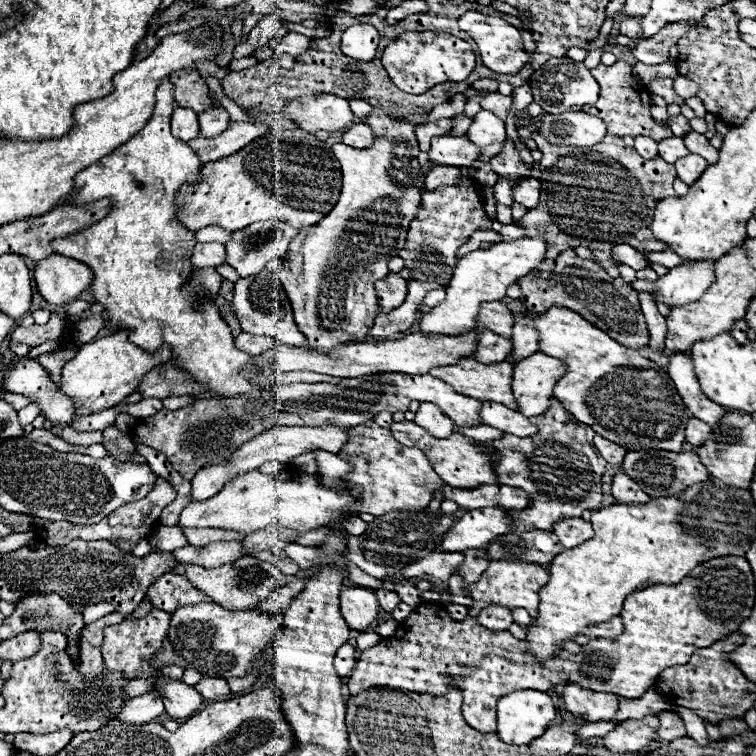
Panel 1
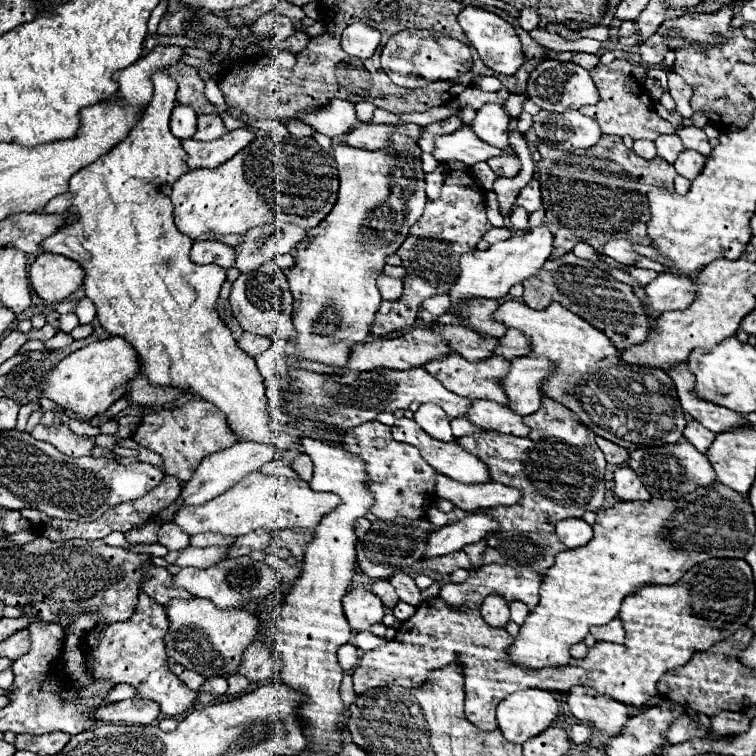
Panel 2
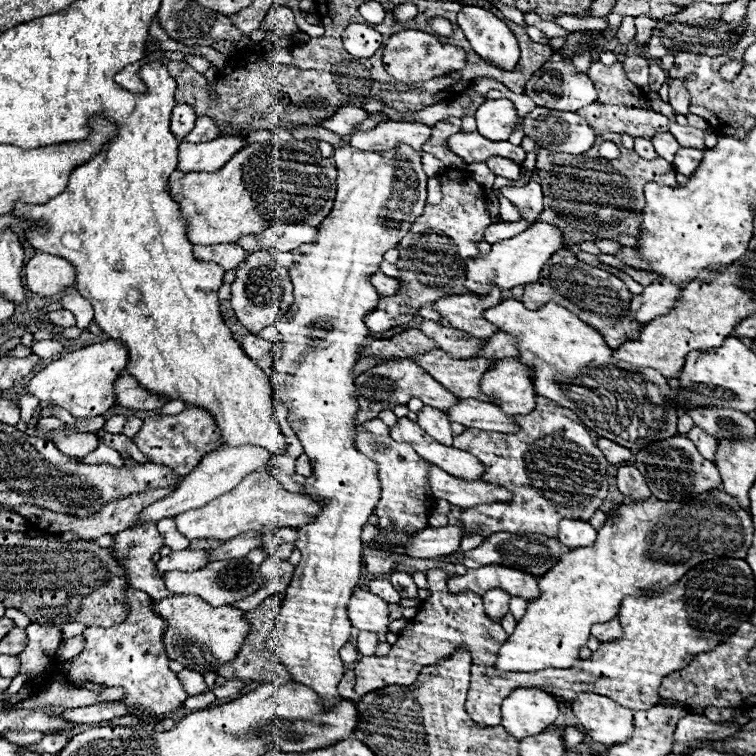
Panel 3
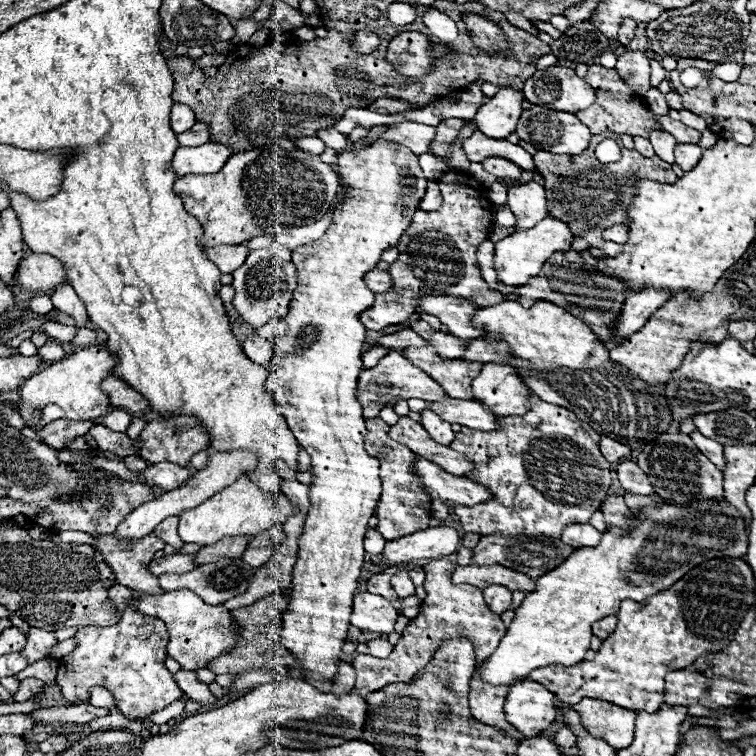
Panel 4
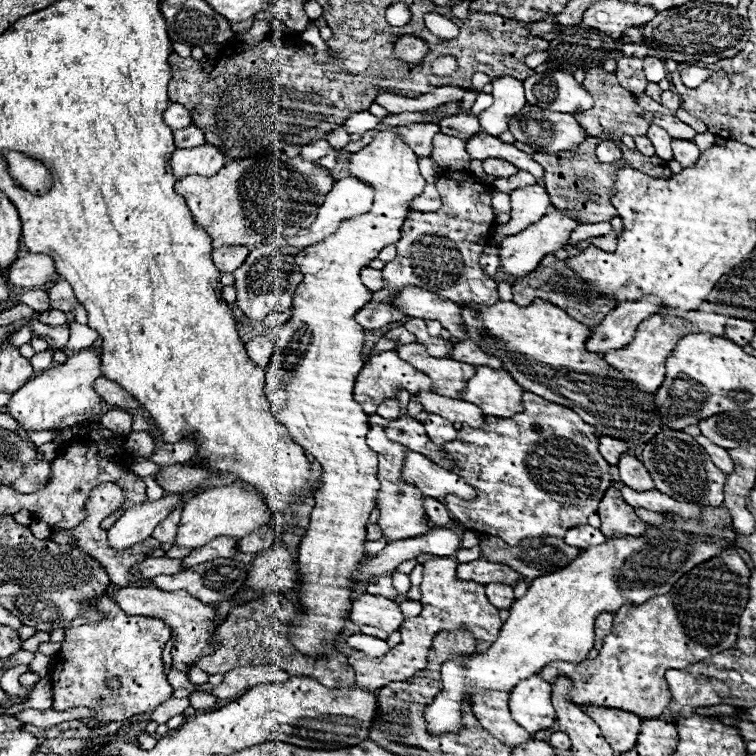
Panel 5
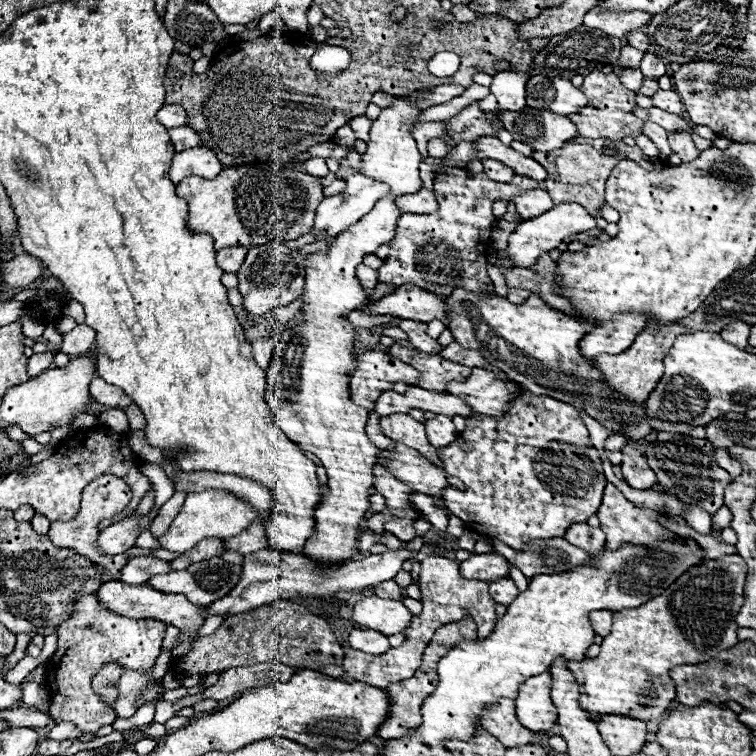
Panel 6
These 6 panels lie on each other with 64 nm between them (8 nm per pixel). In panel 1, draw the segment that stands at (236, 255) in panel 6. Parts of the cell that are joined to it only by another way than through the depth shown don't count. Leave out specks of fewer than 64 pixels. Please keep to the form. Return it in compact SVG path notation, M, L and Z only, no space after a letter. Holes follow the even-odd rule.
M204 242L196 244L192 252L192 264L198 268L222 266L226 264L226 248L220 242Z

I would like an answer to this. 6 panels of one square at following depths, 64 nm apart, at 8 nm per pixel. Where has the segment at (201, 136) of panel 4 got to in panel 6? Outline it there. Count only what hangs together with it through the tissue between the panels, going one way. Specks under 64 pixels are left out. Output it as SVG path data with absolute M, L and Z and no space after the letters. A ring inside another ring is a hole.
M182 126L182 128L176 128L176 130L168 130L168 134L170 134L170 140L172 140L176 152L200 146L200 138L188 126Z

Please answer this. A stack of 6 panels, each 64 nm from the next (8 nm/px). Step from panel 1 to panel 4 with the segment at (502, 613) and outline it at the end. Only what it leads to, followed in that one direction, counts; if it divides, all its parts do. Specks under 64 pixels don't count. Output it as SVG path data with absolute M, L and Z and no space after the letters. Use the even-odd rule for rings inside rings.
M492 584L492 586L488 586L484 590L484 596L486 596L486 604L496 614L506 612L510 608L510 604L512 604L512 592L508 588L504 588L504 586Z

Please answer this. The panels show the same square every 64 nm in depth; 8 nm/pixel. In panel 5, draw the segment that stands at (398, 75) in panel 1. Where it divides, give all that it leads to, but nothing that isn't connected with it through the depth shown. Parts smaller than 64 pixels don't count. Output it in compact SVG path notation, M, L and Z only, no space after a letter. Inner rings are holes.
M406 34L396 40L396 54L394 56L408 62L408 64L420 64L426 52L428 52L428 46L422 38Z

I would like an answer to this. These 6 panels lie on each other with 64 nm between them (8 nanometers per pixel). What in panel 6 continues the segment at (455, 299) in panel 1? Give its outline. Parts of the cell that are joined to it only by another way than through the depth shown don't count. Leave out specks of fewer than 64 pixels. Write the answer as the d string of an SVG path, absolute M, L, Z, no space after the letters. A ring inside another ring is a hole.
M556 204L552 210L536 216L536 218L528 218L522 220L516 228L516 232L508 238L508 254L510 254L510 262L514 262L516 266L532 266L536 262L538 256L558 248L562 242L566 242L572 234L576 236L584 236L588 234L592 228L596 226L596 220L588 214L588 210L580 204Z

